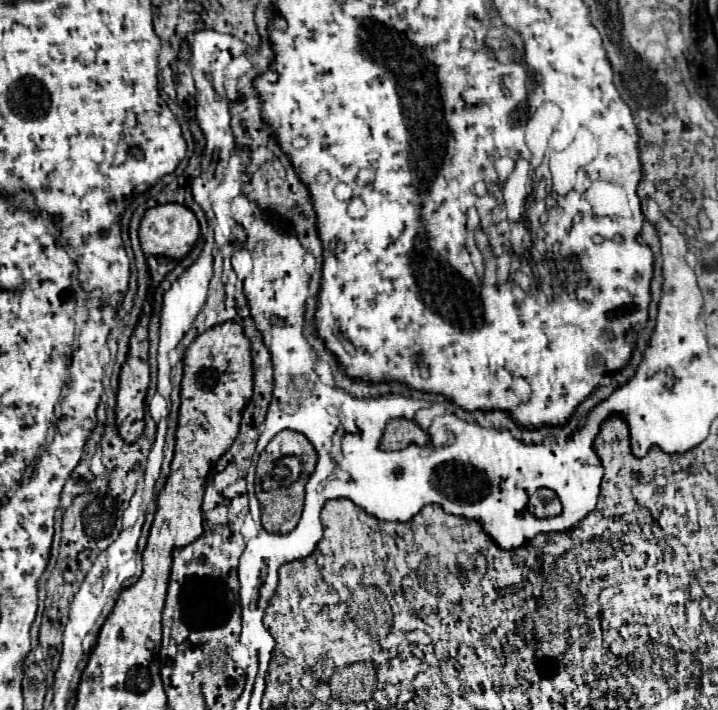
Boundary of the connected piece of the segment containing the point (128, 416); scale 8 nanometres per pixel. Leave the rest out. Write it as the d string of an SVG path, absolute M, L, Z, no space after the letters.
M137 325L131 343L129 343L129 355L125 365L121 367L119 387L117 392L117 429L125 443L135 443L145 427L145 395L149 385L149 363L147 363L147 351L149 351L149 337L147 337L149 325Z

